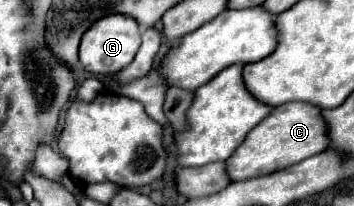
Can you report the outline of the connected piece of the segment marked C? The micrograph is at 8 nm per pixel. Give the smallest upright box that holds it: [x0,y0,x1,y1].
[227,102,327,180]

